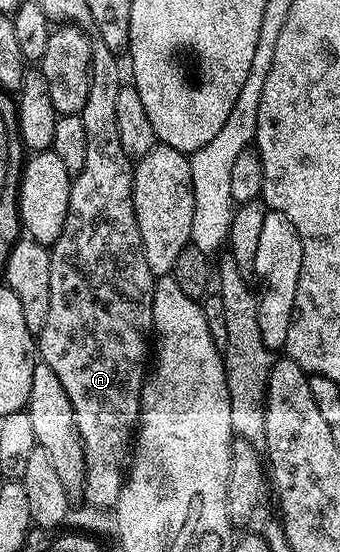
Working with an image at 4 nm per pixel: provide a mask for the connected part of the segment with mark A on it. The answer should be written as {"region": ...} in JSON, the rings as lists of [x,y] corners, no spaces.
{"region":[[[97,35],[91,36],[89,43],[90,86],[80,114],[84,119],[88,151],[84,171],[73,174],[70,182],[68,215],[62,234],[50,249],[52,296],[44,331],[36,335],[36,353],[41,364],[52,367],[56,379],[60,379],[60,387],[64,387],[68,395],[68,403],[72,403],[86,456],[84,497],[96,508],[110,511],[118,504],[142,407],[142,382],[148,376],[148,358],[152,353],[152,295],[156,278],[148,267],[148,259],[144,259],[140,227],[136,223],[135,162],[120,144],[120,130],[116,127],[116,95],[120,95],[124,84],[119,58],[104,47],[104,39]]]}

